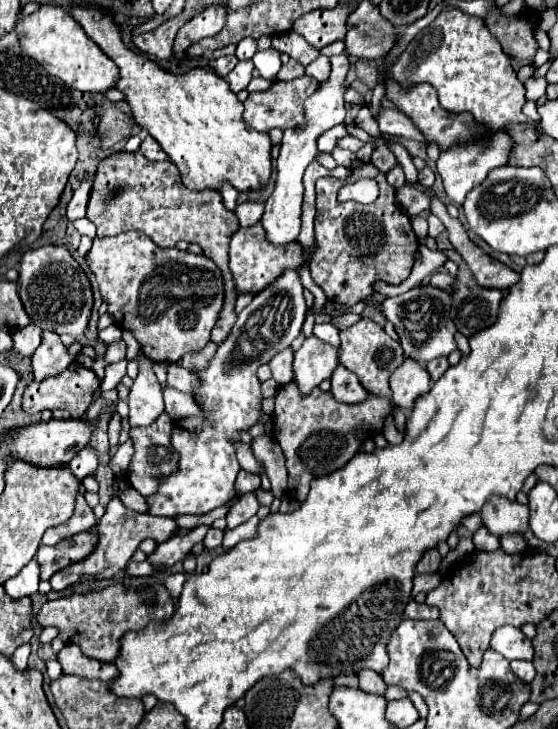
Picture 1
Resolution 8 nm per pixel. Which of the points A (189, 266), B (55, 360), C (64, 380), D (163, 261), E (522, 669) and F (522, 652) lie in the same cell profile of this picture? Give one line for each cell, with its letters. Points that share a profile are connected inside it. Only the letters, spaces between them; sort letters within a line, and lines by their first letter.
A D
B
C
E
F

